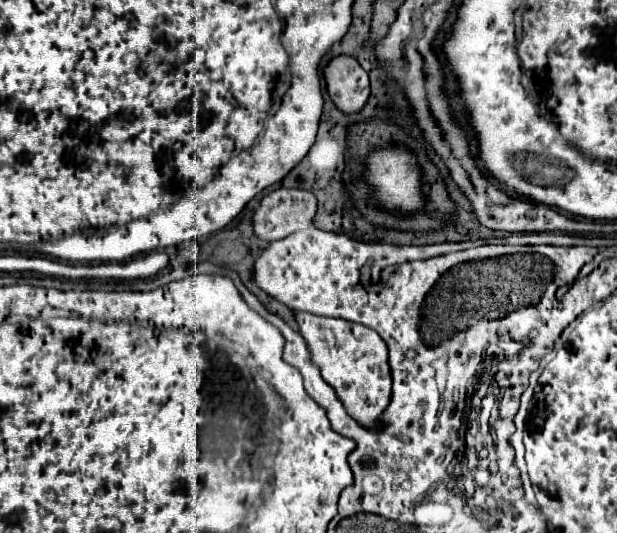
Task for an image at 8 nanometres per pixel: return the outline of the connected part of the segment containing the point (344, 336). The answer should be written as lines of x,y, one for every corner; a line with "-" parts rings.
302,311
296,313
296,323
300,335
306,339
312,351
312,361
320,367
324,381
336,389
350,417
370,431
384,429
386,421
382,421
382,413
392,399
392,377
388,367
386,343
382,341
382,337
374,329
352,321

